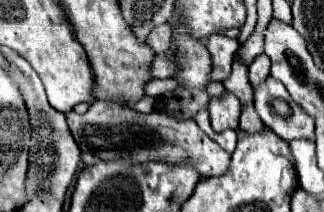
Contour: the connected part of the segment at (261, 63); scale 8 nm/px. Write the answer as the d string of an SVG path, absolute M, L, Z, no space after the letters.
M264 53L258 55L252 61L252 65L248 67L248 71L250 71L250 83L260 85L270 75L270 59L268 59L268 55L264 55Z

